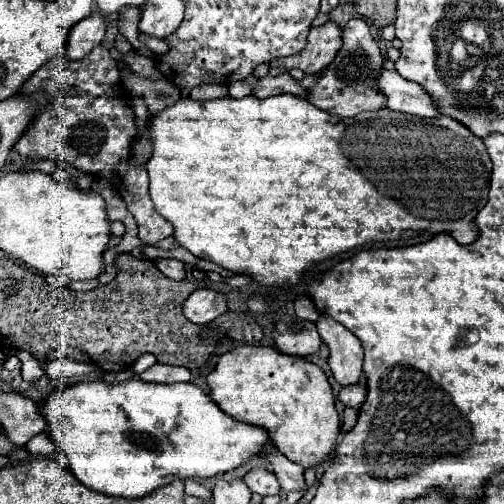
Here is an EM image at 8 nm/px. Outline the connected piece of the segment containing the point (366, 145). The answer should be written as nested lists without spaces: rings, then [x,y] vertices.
[[[279,94],[265,100],[255,96],[245,96],[239,100],[219,98],[207,102],[195,102],[191,98],[181,98],[175,106],[165,108],[161,114],[153,116],[149,122],[153,138],[153,156],[147,162],[149,170],[149,194],[155,204],[155,210],[175,226],[175,240],[189,250],[193,256],[215,262],[217,266],[231,270],[235,274],[247,274],[257,284],[265,288],[293,288],[303,280],[303,274],[311,264],[329,260],[337,254],[349,252],[369,242],[387,242],[401,236],[401,232],[429,232],[429,234],[451,234],[459,244],[471,244],[479,238],[479,228],[475,226],[475,216],[487,204],[487,192],[491,184],[491,158],[485,150],[485,144],[473,136],[461,122],[447,116],[435,118],[417,118],[393,110],[363,112],[355,118],[341,118],[313,108],[305,98],[293,94]]]

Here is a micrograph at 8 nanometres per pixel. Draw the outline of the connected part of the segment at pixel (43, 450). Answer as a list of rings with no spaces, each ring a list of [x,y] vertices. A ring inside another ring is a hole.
[[[43,432],[43,434],[35,436],[33,440],[29,440],[29,444],[25,448],[33,456],[49,456],[51,448],[53,448],[53,440],[49,440],[49,434]]]

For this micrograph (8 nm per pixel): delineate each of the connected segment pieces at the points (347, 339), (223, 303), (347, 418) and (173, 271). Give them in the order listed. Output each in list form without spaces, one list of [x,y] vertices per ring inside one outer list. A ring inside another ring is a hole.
[[[319,316],[317,330],[323,342],[329,346],[329,368],[341,386],[357,384],[363,372],[363,348],[361,342],[337,320]]]
[[[211,288],[193,292],[193,296],[189,296],[183,304],[183,314],[193,324],[209,324],[225,312],[227,312],[227,298]]]
[[[345,408],[345,410],[343,410],[343,428],[341,428],[343,434],[347,434],[347,432],[355,426],[357,416],[359,416],[359,412],[353,410],[353,408]]]
[[[159,258],[155,260],[155,266],[169,278],[173,280],[183,280],[185,278],[185,264],[175,258]]]

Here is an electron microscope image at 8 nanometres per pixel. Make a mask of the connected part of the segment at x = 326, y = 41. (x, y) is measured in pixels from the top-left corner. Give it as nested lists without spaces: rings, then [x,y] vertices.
[[[325,22],[323,26],[309,30],[307,44],[297,56],[271,60],[271,66],[283,66],[287,70],[295,66],[307,74],[317,74],[333,62],[341,46],[343,40],[341,40],[339,26],[335,22]]]

